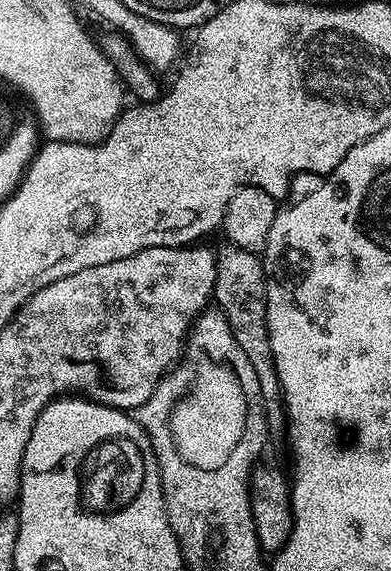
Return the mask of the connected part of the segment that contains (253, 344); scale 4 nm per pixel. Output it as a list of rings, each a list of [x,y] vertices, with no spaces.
[[[221,242],[215,245],[216,253],[216,285],[212,291],[214,304],[224,313],[230,330],[242,346],[246,358],[250,358],[250,366],[258,374],[260,397],[264,399],[264,416],[268,420],[268,431],[273,437],[283,437],[286,432],[286,417],[281,403],[280,383],[268,341],[268,323],[266,322],[266,273],[264,261],[257,253],[242,250],[236,244]]]

